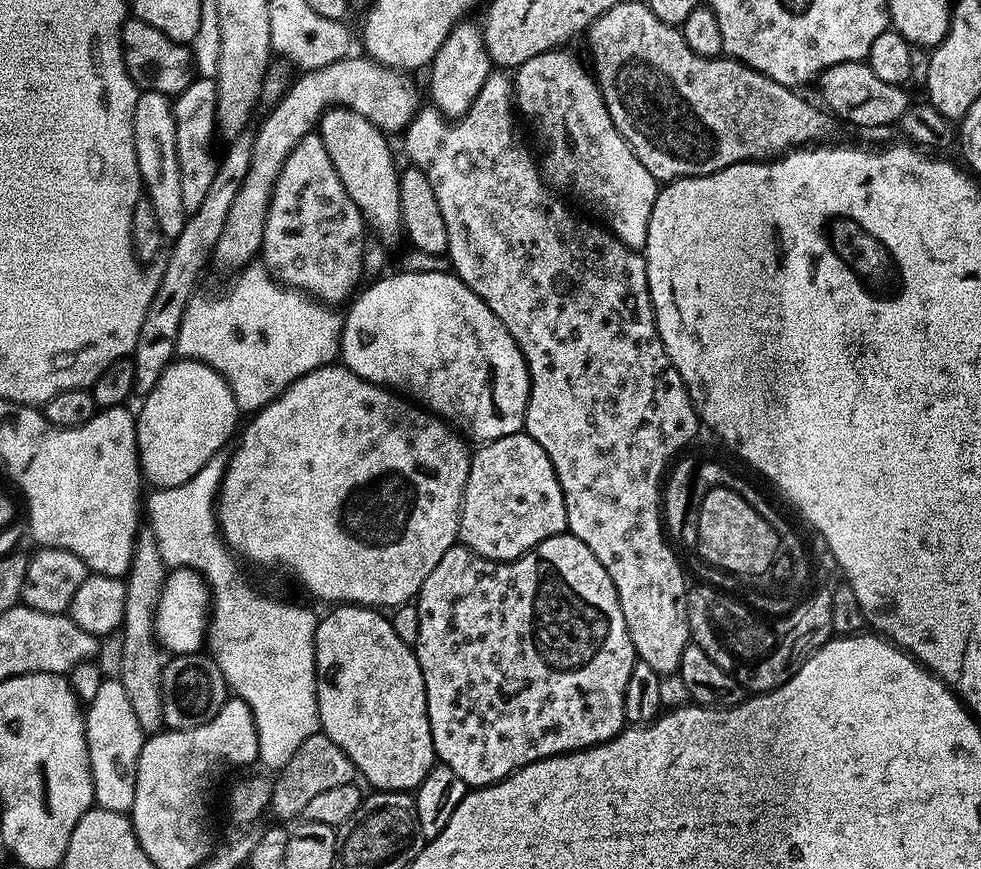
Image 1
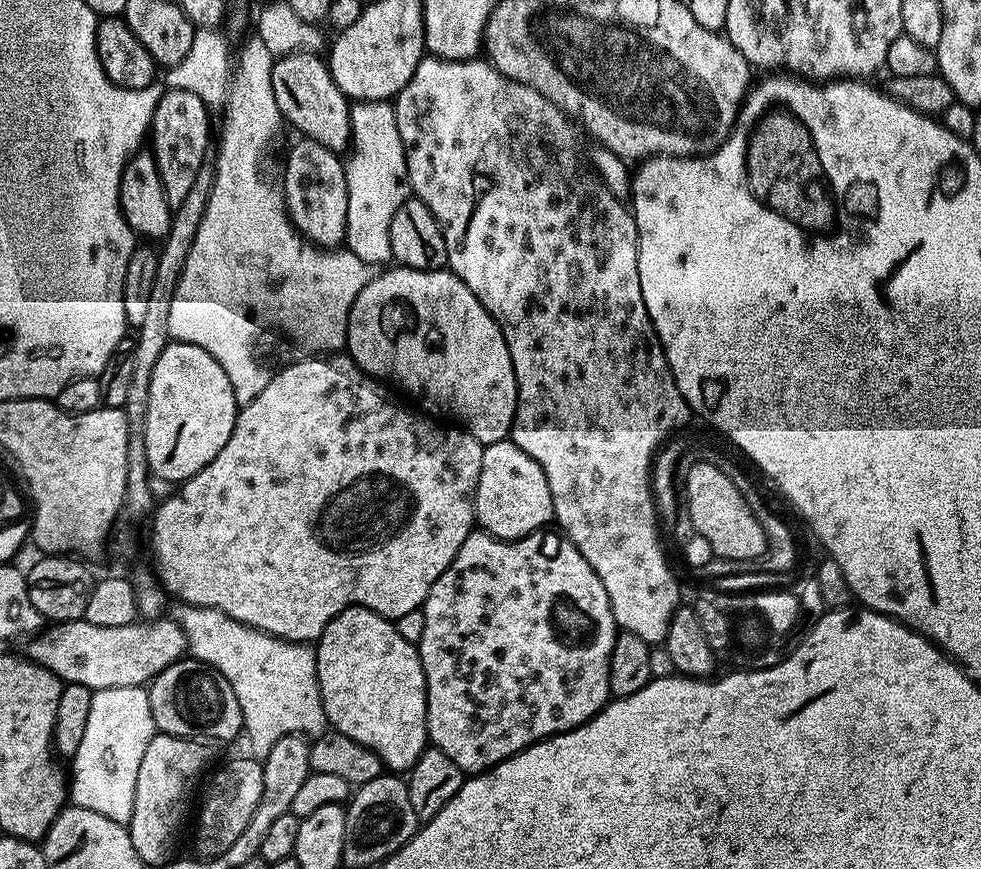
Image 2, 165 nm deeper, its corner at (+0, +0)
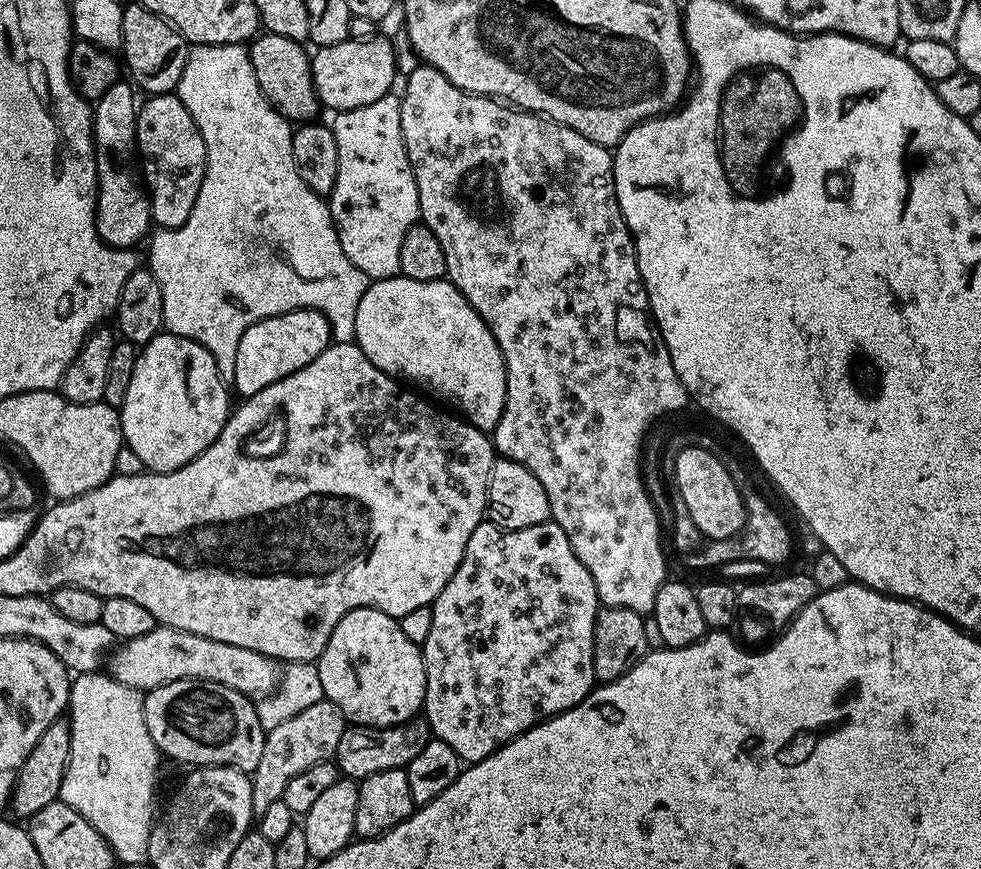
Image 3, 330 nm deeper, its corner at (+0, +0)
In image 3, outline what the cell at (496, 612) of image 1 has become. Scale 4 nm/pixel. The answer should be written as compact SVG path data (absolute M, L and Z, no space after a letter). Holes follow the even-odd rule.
M485 522L474 530L474 534L470 534L470 542L466 542L466 550L462 562L458 566L458 570L454 570L454 574L450 578L450 582L446 582L446 586L442 590L442 594L438 594L438 598L430 605L432 609L432 621L430 622L430 638L426 638L426 642L422 645L424 653L424 669L426 670L426 694L424 695L424 707L422 709L423 719L427 720L431 735L437 740L446 742L446 746L450 746L450 750L454 750L454 754L458 754L461 761L468 764L477 764L479 760L485 760L487 756L492 756L503 745L509 744L510 741L520 737L524 732L531 732L537 724L541 724L543 720L549 720L551 716L563 716L566 710L576 708L578 702L582 702L592 693L593 688L597 687L598 681L594 674L594 658L592 657L592 647L594 646L594 622L596 621L596 610L601 607L600 596L596 593L594 586L594 578L590 574L590 570L586 570L586 566L582 566L582 562L578 562L578 558L574 554L574 550L570 546L570 542L566 538L566 534L562 530L562 526L558 526L554 522L545 522L538 526L526 526L522 530L514 530L509 532L507 528L499 528L497 524Z

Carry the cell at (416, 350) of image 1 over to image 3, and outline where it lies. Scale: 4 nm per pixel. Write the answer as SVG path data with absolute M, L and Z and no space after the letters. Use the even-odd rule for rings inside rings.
M397 274L385 280L371 281L366 294L362 294L362 302L358 302L354 343L387 376L395 376L437 401L449 400L453 404L451 407L468 423L483 432L495 433L506 402L504 355L486 322L451 280L418 282Z

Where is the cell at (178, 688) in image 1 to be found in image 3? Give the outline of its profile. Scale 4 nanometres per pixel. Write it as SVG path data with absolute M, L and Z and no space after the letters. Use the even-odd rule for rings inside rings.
M179 680L151 689L144 696L146 730L165 757L187 766L230 766L249 774L262 759L266 730L249 697L218 682Z

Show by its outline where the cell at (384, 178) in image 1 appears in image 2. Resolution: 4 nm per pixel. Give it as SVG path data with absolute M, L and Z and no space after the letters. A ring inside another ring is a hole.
M297 51L288 56L279 57L272 66L272 85L274 86L274 102L278 102L278 110L285 121L288 120L300 131L301 137L318 142L332 152L343 153L352 139L350 114L348 113L350 101L348 97L338 90L334 78L330 74L327 63L320 60L315 51Z

